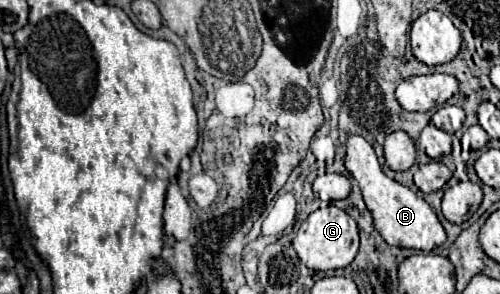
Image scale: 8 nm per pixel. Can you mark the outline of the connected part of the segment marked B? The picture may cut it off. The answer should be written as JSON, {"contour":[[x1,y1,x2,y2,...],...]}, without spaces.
{"contour":[[349,136,345,168,351,172,351,176,359,184,359,188,363,192,363,200,373,216,375,228,379,230,379,234,383,236,383,240,387,244,401,246,401,248,415,248,421,252,431,252,447,240,445,230,443,230,437,214,433,212,433,208,421,196,411,192,407,186,403,186,383,174,379,160,375,156,375,150,365,138]]}

